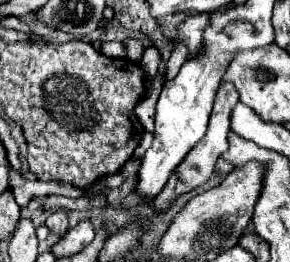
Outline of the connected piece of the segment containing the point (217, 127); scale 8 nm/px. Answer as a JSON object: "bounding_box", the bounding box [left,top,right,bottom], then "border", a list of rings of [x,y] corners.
{"bounding_box":[155,82,239,212],"border":[[[223,82],[219,92],[217,92],[217,100],[213,104],[213,112],[211,112],[211,120],[209,120],[209,128],[207,128],[207,134],[197,142],[197,146],[185,156],[185,160],[175,168],[173,176],[169,178],[167,186],[163,188],[161,196],[157,196],[155,200],[155,208],[157,212],[165,212],[169,208],[169,202],[173,202],[179,194],[183,192],[189,192],[201,184],[205,184],[209,180],[209,176],[213,174],[213,168],[215,168],[215,162],[217,158],[229,148],[229,126],[231,126],[231,112],[233,112],[233,104],[239,102],[239,94],[237,94],[237,88],[231,84],[231,82]]]}

